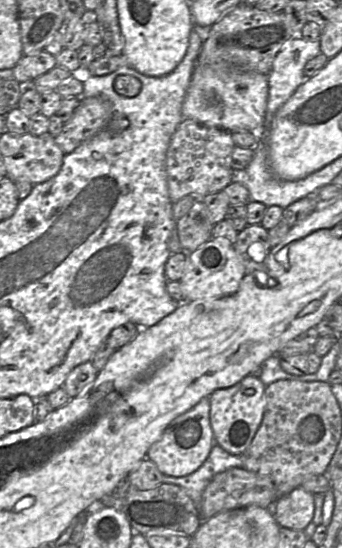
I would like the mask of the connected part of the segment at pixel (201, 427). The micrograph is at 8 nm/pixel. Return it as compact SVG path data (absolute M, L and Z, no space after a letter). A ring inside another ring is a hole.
M204 397L168 425L161 437L149 447L147 458L165 475L186 476L201 467L214 444L215 437L210 423L210 399Z

